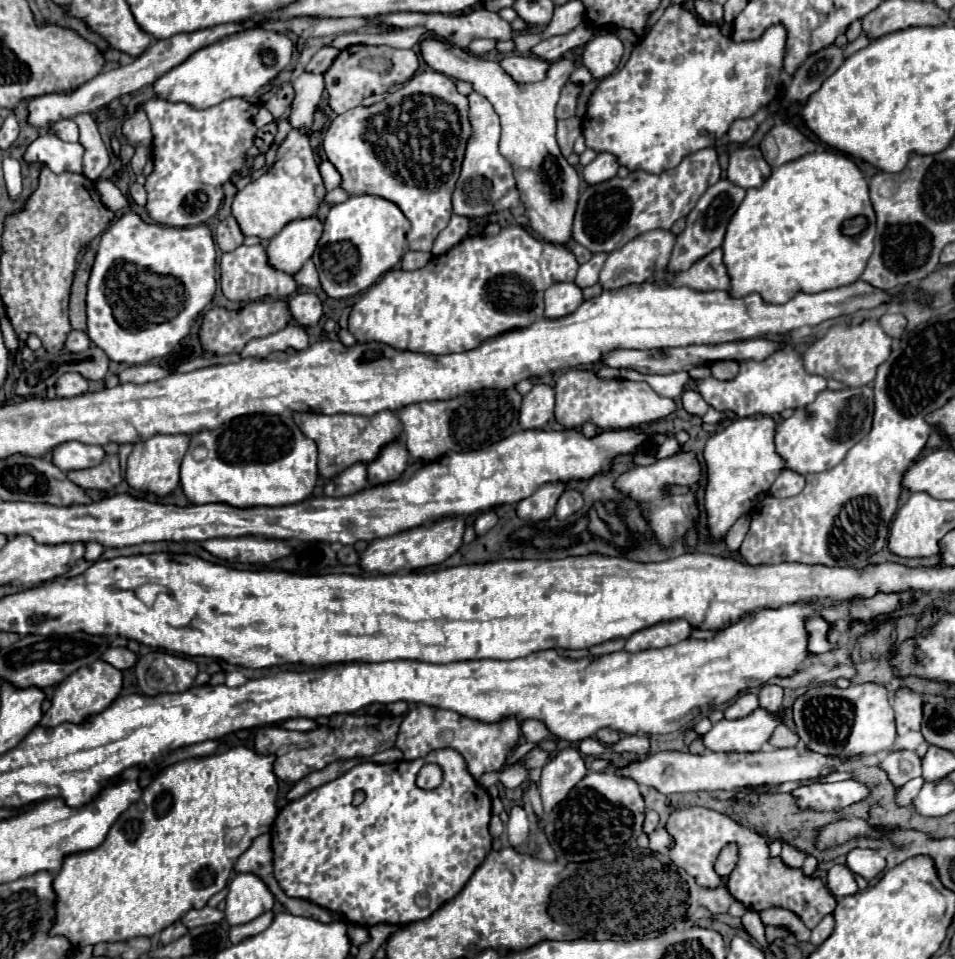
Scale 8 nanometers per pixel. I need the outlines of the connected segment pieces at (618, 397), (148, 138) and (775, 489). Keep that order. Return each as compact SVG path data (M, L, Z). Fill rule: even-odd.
M567 371L555 383L555 419L571 429L581 427L585 421L595 421L599 429L627 429L643 423L659 421L675 411L675 401L669 397L657 395L647 383L611 379L601 381L593 371Z
M141 109L135 111L135 115L131 119L125 121L123 135L125 135L127 143L133 143L133 145L151 145L153 143L153 133L151 133L149 119Z
M783 469L783 473L771 485L771 495L773 497L793 497L793 495L801 493L803 485L805 485L803 475L797 475L797 473L789 471L789 469Z

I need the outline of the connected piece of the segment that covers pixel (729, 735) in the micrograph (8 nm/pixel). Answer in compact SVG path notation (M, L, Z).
M759 707L755 713L751 713L751 717L743 717L743 721L721 719L715 723L713 729L703 735L703 745L717 753L761 751L767 747L767 741L779 723L781 721L775 713L767 713Z

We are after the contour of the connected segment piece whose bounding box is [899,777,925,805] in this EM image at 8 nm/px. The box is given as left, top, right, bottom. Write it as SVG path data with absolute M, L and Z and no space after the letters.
M915 777L915 779L911 779L909 783L905 783L905 785L901 787L901 791L899 791L899 805L909 805L909 803L917 797L917 793L919 793L919 789L921 789L923 783L925 783L925 781L923 781L921 777Z

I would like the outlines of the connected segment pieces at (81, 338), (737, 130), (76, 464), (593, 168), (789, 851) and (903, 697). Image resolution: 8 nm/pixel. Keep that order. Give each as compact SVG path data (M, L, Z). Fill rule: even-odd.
M71 331L71 333L67 335L67 341L65 341L65 347L67 347L71 353L81 353L81 351L85 351L89 345L91 345L91 341L89 341L89 337L87 337L85 331Z
M753 117L737 119L737 121L731 123L731 127L727 131L727 137L733 143L745 143L747 139L751 139L751 135L755 133L755 129L757 129L757 121Z
M69 441L53 449L53 463L67 473L75 469L97 467L103 463L105 455L107 455L105 449L99 445L85 445L79 441Z
M599 153L597 159L591 165L585 167L583 177L589 185L595 185L595 183L601 183L601 181L607 181L607 179L615 177L617 169L619 169L619 161L617 161L615 155Z
M785 843L783 845L783 853L781 853L781 859L785 865L791 865L791 867L801 867L807 859L807 853L791 843Z
M901 689L893 703L895 719L897 719L897 735L905 735L909 731L919 731L921 727L921 707L923 697L909 689Z

